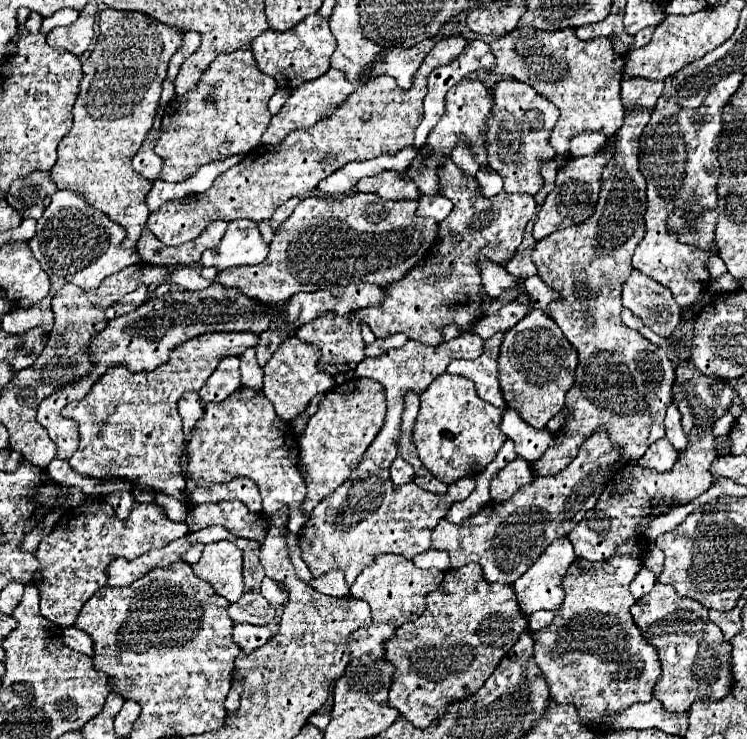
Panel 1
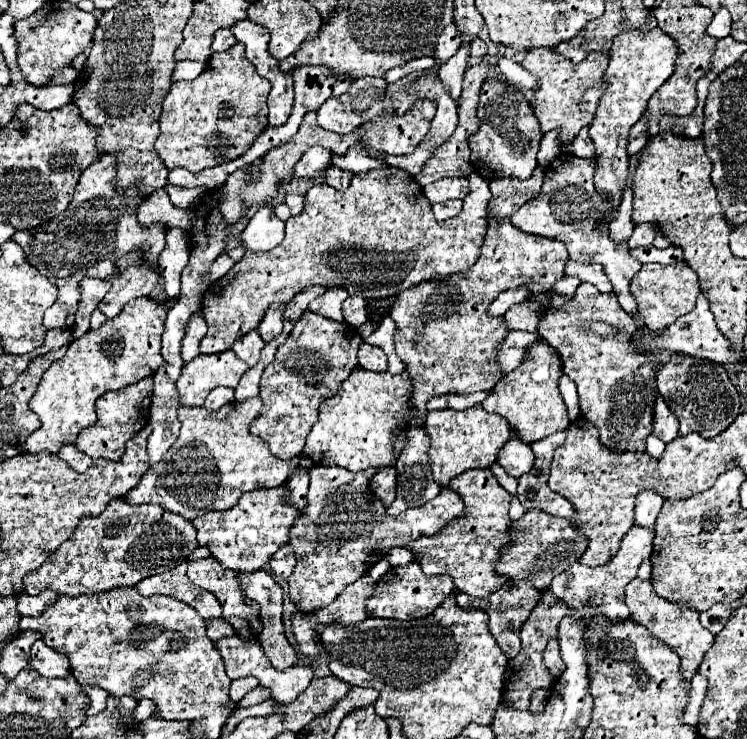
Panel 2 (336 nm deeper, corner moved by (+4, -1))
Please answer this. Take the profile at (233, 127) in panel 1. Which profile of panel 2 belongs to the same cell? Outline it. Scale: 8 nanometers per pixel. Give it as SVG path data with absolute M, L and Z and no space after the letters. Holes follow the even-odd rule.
M234 44L226 52L212 54L206 70L196 80L174 82L164 98L156 152L168 170L182 166L194 174L246 154L252 142L268 126L268 94L270 82L256 74L256 68L248 62L242 44Z

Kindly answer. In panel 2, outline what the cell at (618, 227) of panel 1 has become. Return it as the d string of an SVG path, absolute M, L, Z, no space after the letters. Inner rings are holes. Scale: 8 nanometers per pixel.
M658 394L656 396L656 410L654 410L654 432L652 434L668 444L678 436L676 426L678 426L676 416L670 412L670 408L664 402L664 398Z

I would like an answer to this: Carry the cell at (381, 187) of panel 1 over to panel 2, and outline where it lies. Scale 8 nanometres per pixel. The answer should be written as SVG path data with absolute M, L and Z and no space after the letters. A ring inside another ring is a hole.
M330 166L330 168L326 168L326 172L324 172L324 182L328 184L328 186L332 186L334 190L344 190L348 184L350 184L350 180L352 180L352 172L344 172L344 170L338 170L336 166Z

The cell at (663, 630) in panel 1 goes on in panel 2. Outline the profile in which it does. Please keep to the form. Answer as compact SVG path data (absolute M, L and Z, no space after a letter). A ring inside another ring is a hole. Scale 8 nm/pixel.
M634 578L626 586L626 606L630 608L634 622L646 626L646 630L652 636L656 636L662 642L666 642L678 654L682 674L684 674L686 680L690 680L696 674L696 670L698 670L704 654L710 650L710 646L714 642L714 636L700 624L698 612L696 610L688 610L684 606L678 606L678 604L672 604L666 598L658 596L652 590L650 580L642 580L642 578Z

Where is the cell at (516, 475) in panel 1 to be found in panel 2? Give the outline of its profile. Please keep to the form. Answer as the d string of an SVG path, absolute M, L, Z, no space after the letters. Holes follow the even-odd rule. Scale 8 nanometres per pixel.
M514 438L500 448L496 462L506 470L506 474L520 478L534 466L534 452L526 442L522 442L520 438Z

